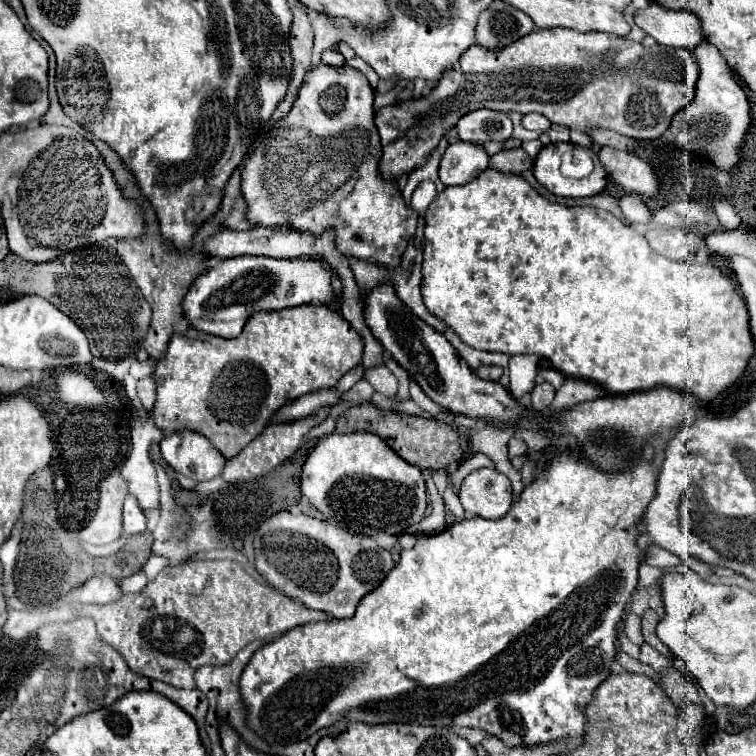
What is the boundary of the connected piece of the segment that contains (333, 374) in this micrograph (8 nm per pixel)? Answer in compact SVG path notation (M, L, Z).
M294 306L294 308L284 308L284 310L276 310L276 312L258 312L254 316L250 316L250 320L246 322L242 334L238 338L232 338L232 340L226 340L226 338L220 338L220 336L210 336L206 332L198 332L194 328L186 330L186 332L176 332L168 344L168 350L164 352L164 356L156 362L156 370L154 370L154 380L156 380L156 386L158 386L158 400L156 400L156 406L152 410L152 420L154 424L164 432L164 434L172 434L172 432L180 432L180 430L194 430L202 436L206 436L212 446L226 458L234 458L252 438L256 438L270 422L272 422L272 416L286 404L294 402L298 396L304 396L304 394L310 394L310 392L316 392L316 390L324 390L324 388L332 388L336 386L336 382L346 374L350 372L354 366L360 364L362 360L362 354L364 354L364 342L362 338L350 328L350 324L338 316L334 310L326 308L326 306Z

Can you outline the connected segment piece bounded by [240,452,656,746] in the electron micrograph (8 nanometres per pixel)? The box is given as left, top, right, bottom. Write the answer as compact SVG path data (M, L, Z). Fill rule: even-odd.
M576 452L558 454L546 464L542 478L534 480L524 488L520 498L512 504L512 510L498 520L470 518L452 524L440 534L418 536L414 548L404 550L400 562L390 570L378 590L372 590L362 598L354 618L350 620L328 620L310 622L284 632L274 642L262 646L252 660L246 664L240 676L240 694L246 704L248 726L270 744L294 744L310 738L314 732L332 726L338 720L348 718L348 722L364 724L420 724L420 726L470 726L482 728L492 736L498 736L508 746L532 746L548 740L558 740L564 736L584 734L582 706L590 702L592 692L608 678L610 664L614 660L616 648L616 628L624 616L624 608L636 588L636 574L640 564L638 538L638 518L642 518L646 506L654 498L656 488L656 468L646 458L640 458L632 470L626 472L600 472L588 466L586 458Z

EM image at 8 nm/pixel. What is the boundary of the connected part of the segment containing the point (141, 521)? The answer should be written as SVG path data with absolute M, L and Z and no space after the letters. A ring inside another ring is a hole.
M128 496L124 500L124 514L126 514L126 536L132 536L132 534L140 534L146 530L146 518L144 518L144 512L142 508L138 506L136 498Z

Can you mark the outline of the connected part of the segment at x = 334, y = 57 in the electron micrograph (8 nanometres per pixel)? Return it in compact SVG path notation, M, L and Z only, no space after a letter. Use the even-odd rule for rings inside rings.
M326 50L326 52L322 54L322 62L330 64L330 66L344 66L346 58L344 58L338 50Z

